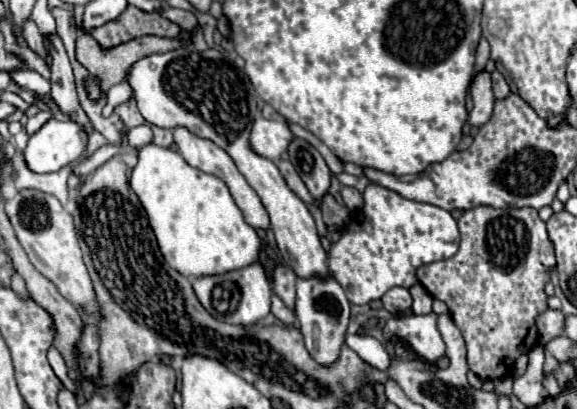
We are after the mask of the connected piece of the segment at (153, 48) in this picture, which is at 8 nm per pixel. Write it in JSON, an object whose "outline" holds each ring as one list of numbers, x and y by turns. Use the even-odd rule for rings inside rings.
{"outline":[[79,34,77,40,75,40,75,54,77,54,77,60,89,70,89,74,93,74,97,80,99,80,99,88,101,92,107,92,111,86,119,84,125,80,125,74,129,70,129,66,133,62,137,62,137,58,143,58,145,54,159,54,159,52,165,52,165,50,175,50,183,46,183,42,179,40,171,40,171,38,155,38,155,36,145,36,145,38,135,38,135,40,129,40,125,44,119,44,119,46,113,46,113,48,103,48,95,38,91,38,89,34]]}

